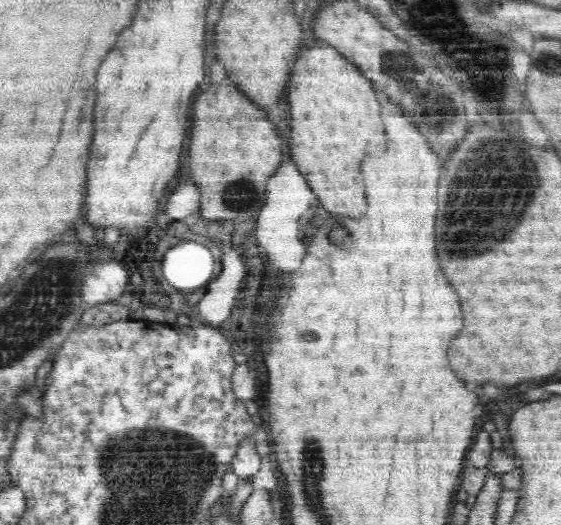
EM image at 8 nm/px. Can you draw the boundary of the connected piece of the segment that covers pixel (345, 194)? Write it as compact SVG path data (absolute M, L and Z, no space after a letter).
M333 46L311 47L307 48L307 51L295 63L295 71L293 71L291 83L287 87L287 103L291 109L291 133L289 133L289 139L291 139L289 149L291 151L289 151L289 157L295 159L297 169L307 179L313 193L319 195L319 203L329 213L361 217L363 211L367 209L367 203L365 203L365 185L361 181L361 175L357 173L359 161L365 155L385 149L385 139L387 139L385 131L377 131L377 127L381 127L381 113L379 113L379 101L377 101L373 83L369 79L365 79L359 73L357 66L353 62L349 63L349 60Z

